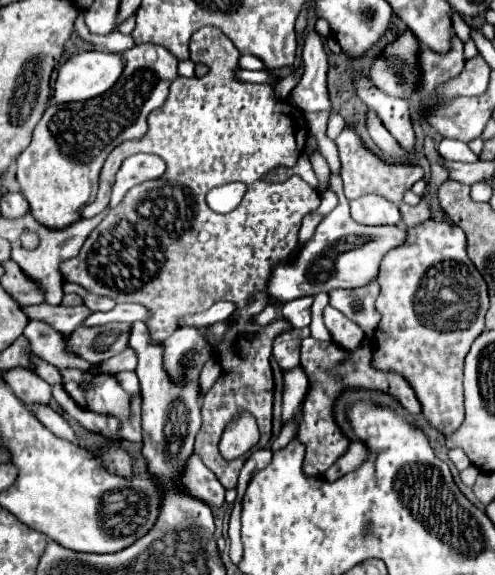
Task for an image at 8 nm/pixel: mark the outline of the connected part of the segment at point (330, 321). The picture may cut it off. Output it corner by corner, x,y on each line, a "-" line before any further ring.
326,307
324,309
324,323
332,335
332,341
338,343
344,349
356,349
362,343
364,333
360,331
360,327
350,321
346,315
342,315
338,309
334,307

